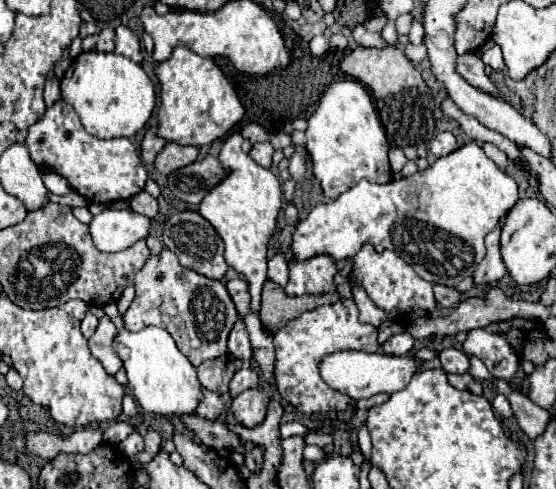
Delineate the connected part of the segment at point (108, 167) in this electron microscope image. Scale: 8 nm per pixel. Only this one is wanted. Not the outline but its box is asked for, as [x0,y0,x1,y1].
[24,100,148,204]

